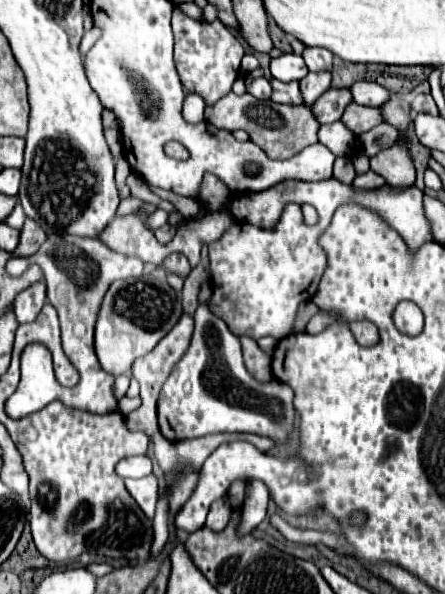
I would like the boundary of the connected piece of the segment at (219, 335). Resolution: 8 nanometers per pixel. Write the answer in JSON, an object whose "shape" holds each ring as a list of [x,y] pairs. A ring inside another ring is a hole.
{"shape":[[[199,305],[195,311],[195,331],[191,345],[183,359],[179,361],[179,365],[175,365],[175,369],[171,371],[169,379],[165,381],[157,401],[157,409],[159,409],[159,429],[163,437],[169,441],[203,437],[209,433],[255,433],[285,445],[295,429],[293,389],[281,381],[269,383],[255,381],[243,365],[239,339],[227,329],[225,321],[215,317],[207,309],[207,305]]]}

